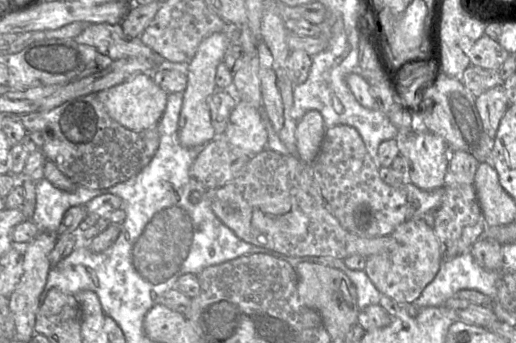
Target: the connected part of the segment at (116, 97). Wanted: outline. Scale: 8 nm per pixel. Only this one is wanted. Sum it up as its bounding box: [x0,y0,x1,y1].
[97,74,168,131]

